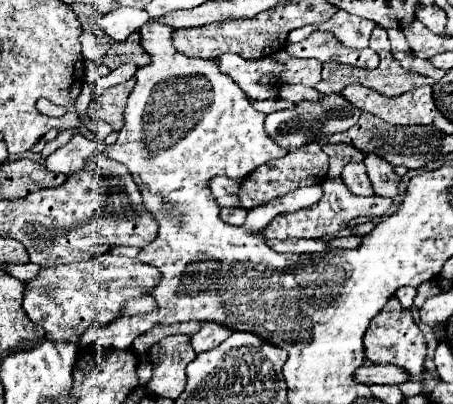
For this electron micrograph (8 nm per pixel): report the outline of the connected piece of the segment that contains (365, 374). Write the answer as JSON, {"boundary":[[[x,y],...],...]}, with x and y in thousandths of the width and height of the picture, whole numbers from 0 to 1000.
{"boundary":[[[815,901],[815,906],[797,906],[784,921],[784,941],[801,946],[801,950],[890,950],[898,941],[898,926],[890,921],[890,911],[881,906],[863,906],[863,901]]]}

